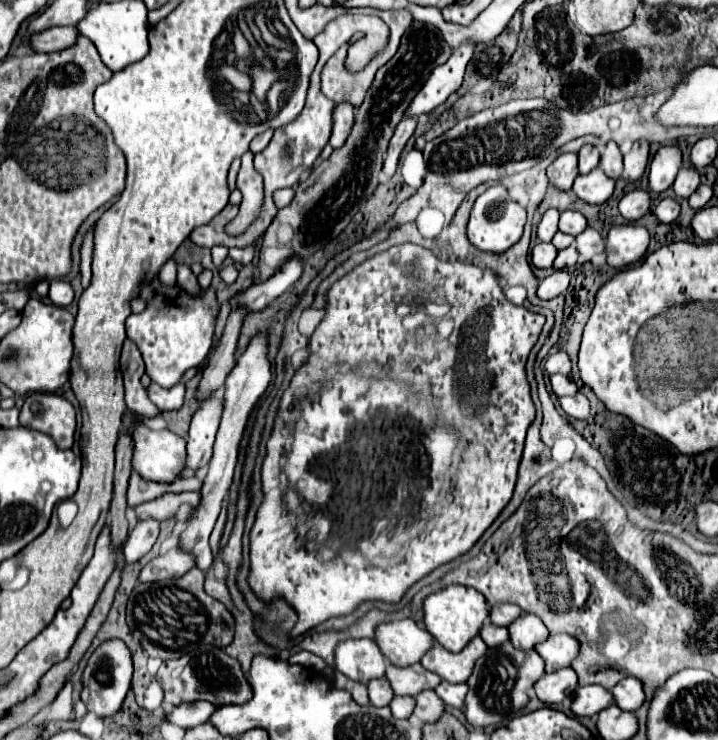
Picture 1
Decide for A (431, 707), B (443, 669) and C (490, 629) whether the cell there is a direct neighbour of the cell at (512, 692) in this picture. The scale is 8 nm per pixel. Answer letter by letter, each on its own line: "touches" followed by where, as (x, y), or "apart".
A: apart
B: touches (474, 663)
C: touches (497, 644)

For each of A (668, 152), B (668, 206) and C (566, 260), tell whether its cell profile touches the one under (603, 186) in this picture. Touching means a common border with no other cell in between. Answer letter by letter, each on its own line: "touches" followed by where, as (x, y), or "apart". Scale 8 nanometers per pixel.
A: apart
B: apart
C: apart

